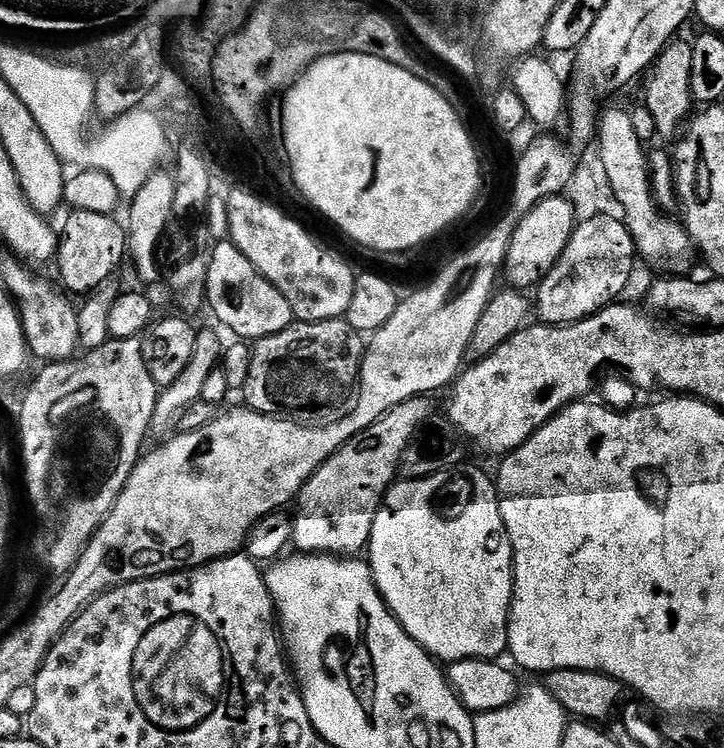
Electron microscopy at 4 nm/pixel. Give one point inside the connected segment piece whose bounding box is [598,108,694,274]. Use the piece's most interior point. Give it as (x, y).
(663, 243)

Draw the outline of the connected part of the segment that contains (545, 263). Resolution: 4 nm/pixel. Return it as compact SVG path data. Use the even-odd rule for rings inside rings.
M563 195L547 197L540 204L534 205L518 226L509 244L509 252L506 254L502 271L503 279L508 279L512 283L509 285L516 290L535 289L566 250L577 222L571 202Z

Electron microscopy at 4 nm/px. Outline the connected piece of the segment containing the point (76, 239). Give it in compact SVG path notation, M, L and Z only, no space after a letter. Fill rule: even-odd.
M72 210L67 214L64 232L62 228L58 236L54 265L60 271L60 280L69 293L91 294L105 287L111 281L108 279L115 274L116 267L126 260L126 228L121 221L119 224L115 220L115 215L106 212Z

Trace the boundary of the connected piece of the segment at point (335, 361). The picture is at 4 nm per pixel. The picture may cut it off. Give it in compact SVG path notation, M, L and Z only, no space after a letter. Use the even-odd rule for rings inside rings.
M347 319L317 320L315 322L293 322L289 328L273 336L267 336L251 345L250 378L242 389L248 395L247 407L253 412L281 418L300 418L307 408L317 404L324 408L332 404L348 387L357 383L360 363L364 361L365 341L352 329Z

